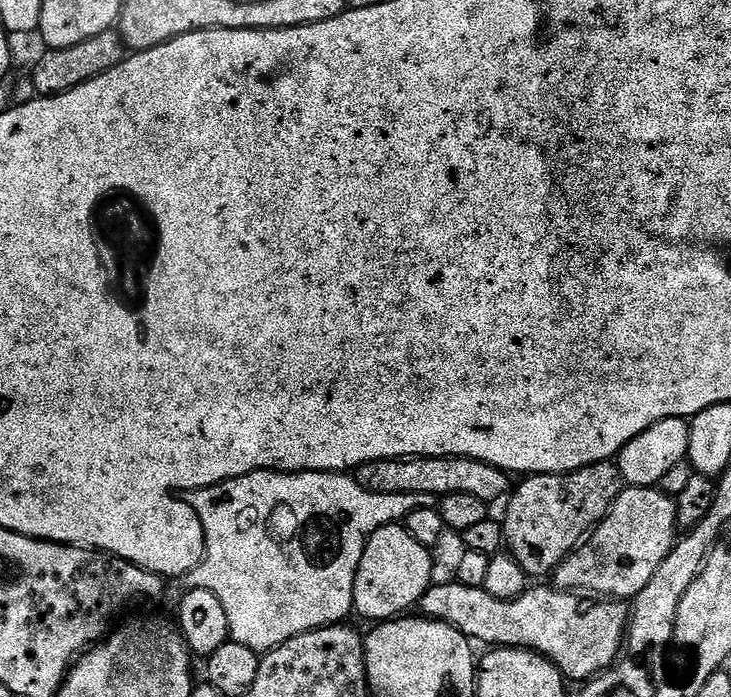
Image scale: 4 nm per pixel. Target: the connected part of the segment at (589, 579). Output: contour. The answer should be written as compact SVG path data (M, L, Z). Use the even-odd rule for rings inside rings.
M625 487L617 500L612 501L608 515L592 529L590 535L575 548L563 562L556 567L554 584L563 588L565 592L584 594L583 592L597 592L600 598L615 598L624 602L641 592L654 578L658 566L662 566L664 559L672 553L678 539L678 525L676 523L676 502L671 496L660 491L659 487L634 488Z

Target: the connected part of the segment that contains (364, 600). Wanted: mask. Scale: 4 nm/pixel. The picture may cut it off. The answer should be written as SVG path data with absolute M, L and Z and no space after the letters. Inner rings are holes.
M403 523L387 524L374 530L366 542L366 550L362 550L362 562L358 562L358 574L354 578L352 606L355 615L365 616L371 622L383 622L403 617L409 610L415 609L434 583L432 555L429 548L422 546L422 542L417 542L414 534L404 529Z

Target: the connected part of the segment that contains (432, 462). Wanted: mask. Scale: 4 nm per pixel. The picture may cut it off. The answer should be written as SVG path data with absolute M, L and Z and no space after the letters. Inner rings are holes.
M417 456L406 460L366 462L355 469L354 478L358 486L374 494L418 494L421 492L439 498L451 492L461 492L474 494L474 498L495 502L500 499L503 501L510 492L509 473L481 460L467 460L461 456Z

